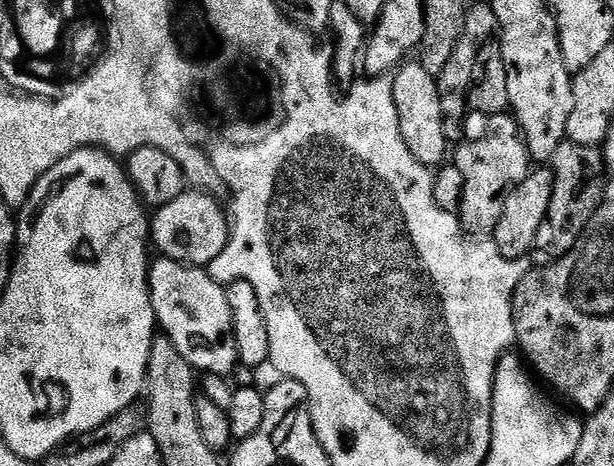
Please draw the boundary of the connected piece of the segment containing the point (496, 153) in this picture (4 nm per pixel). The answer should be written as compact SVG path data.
M500 114L490 117L490 128L485 138L476 141L464 139L454 149L453 162L465 178L465 190L461 194L461 206L457 213L464 232L475 238L487 238L494 233L501 213L505 211L505 201L509 194L525 182L527 173L532 171L533 161L523 140L523 129L515 121L514 115Z

